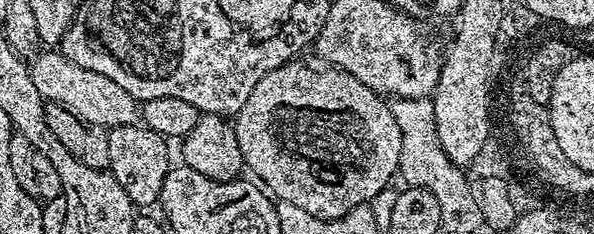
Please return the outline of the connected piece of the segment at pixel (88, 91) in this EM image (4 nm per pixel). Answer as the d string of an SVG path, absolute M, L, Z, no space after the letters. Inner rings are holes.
M37 53L31 59L30 73L34 80L34 88L38 88L45 103L64 106L90 124L102 124L111 128L134 126L141 121L141 107L136 98L130 96L130 92L126 92L126 88L114 84L114 80L106 80L106 76L98 72L90 72L90 68L74 64L74 60L66 60L66 56L62 53Z

